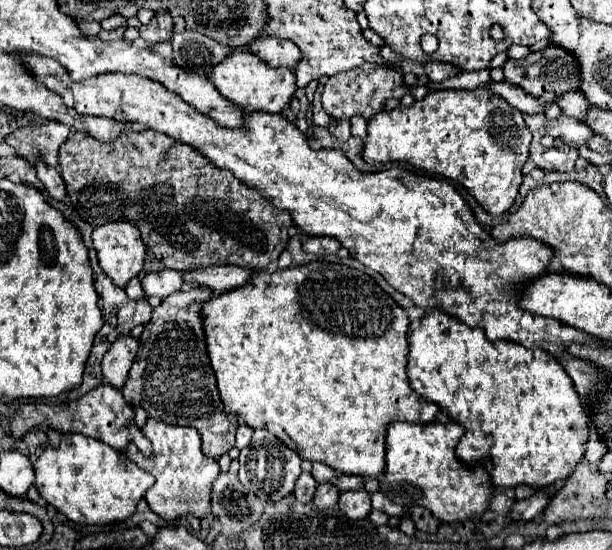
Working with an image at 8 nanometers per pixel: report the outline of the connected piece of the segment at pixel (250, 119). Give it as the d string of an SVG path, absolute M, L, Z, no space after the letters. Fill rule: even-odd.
M24 51L20 55L24 67L36 77L36 81L44 83L50 91L58 93L66 101L66 107L76 109L82 115L140 123L146 129L154 129L180 143L194 147L212 165L216 165L218 169L232 171L236 179L260 191L260 195L268 199L274 207L278 207L280 211L288 211L294 225L302 229L306 235L328 235L338 239L340 245L348 249L356 261L380 273L388 281L388 285L406 295L416 307L428 309L430 305L430 309L432 307L442 309L444 313L452 315L454 319L470 327L482 327L490 341L504 339L520 343L526 349L542 349L556 357L556 361L574 381L578 393L592 391L592 387L596 387L596 371L592 371L592 367L588 367L588 363L584 363L582 359L572 359L572 355L564 355L564 351L560 351L564 343L592 343L596 339L588 339L588 335L584 335L582 331L576 331L574 327L564 327L560 321L530 315L518 309L518 291L528 279L546 273L546 265L548 259L552 259L552 251L548 251L544 243L534 239L522 239L522 255L518 251L514 251L514 255L510 251L486 251L490 235L480 227L466 201L446 181L414 175L402 167L390 167L378 173L362 173L346 159L346 155L340 149L312 151L306 141L306 135L284 115L252 111L244 115L244 127L230 129L216 123L212 117L198 113L192 105L182 101L178 95L174 95L154 79L114 73L72 83L68 71L58 61L36 53L28 55Z

